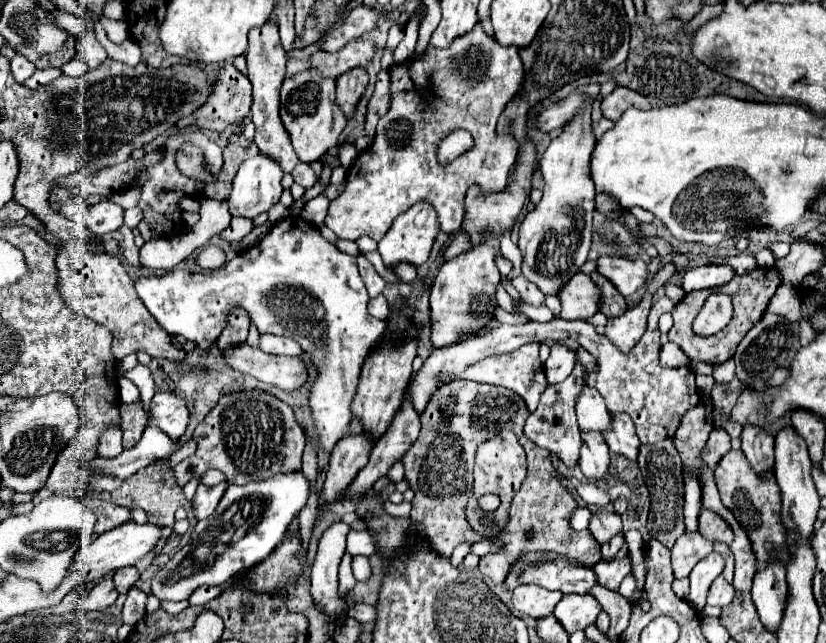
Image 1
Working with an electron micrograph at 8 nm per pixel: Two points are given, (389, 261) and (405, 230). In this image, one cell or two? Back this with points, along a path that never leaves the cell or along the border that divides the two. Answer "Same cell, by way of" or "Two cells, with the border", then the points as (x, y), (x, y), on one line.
Same cell, by way of (409, 249)

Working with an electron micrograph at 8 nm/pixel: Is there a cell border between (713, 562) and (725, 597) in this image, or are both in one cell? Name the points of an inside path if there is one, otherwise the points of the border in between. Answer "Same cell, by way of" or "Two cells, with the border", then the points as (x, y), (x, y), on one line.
Two cells, with the border (707, 604), (708, 591), (710, 590), (712, 583), (722, 574)

